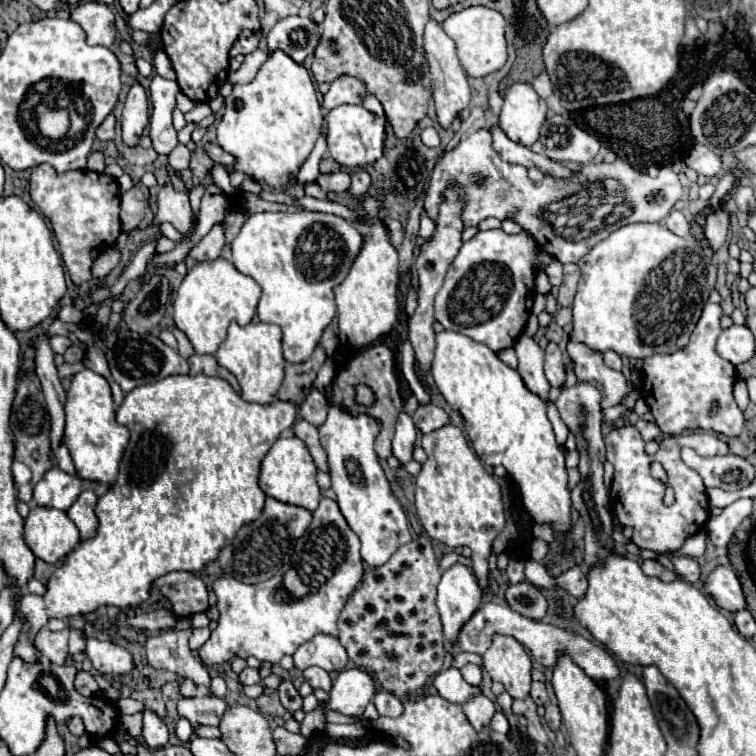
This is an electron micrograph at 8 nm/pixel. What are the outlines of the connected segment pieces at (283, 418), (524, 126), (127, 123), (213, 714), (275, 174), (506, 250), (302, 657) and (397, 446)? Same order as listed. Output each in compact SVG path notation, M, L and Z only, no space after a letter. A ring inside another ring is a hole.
M167 376L155 384L145 384L139 386L135 390L131 390L123 404L117 410L117 422L125 424L131 432L131 442L125 450L123 462L121 462L121 472L119 478L115 482L115 486L111 486L111 490L97 500L97 518L99 518L99 530L97 536L91 540L81 542L65 560L63 566L59 566L49 584L47 584L47 592L45 596L35 596L35 594L25 594L19 602L19 610L23 614L23 618L27 618L27 622L31 624L29 636L33 638L37 634L37 630L41 630L49 618L61 618L67 620L71 616L81 616L81 614L89 614L95 612L101 606L117 606L117 608L135 608L141 602L145 602L149 598L149 590L155 578L165 576L169 572L175 570L185 570L185 572L199 572L203 570L209 562L217 560L221 548L229 546L235 538L235 534L239 532L239 528L243 524L251 524L253 520L257 520L263 512L263 504L265 504L265 492L259 488L259 468L261 468L261 460L265 458L265 454L269 452L269 448L275 444L275 440L279 438L279 434L287 428L293 426L297 418L297 406L291 402L271 402L271 404L253 404L253 402L245 402L239 394L235 394L235 390L231 388L231 384L219 376Z
M513 84L505 94L505 104L499 116L501 130L523 146L539 140L539 130L545 122L547 104L537 96L531 84Z
M137 82L131 86L123 108L123 118L121 118L123 142L133 148L139 146L139 138L147 124L149 124L149 102L143 86Z
M181 698L177 702L177 712L181 718L187 718L193 726L205 724L205 726L219 726L221 714L225 712L227 704L223 698Z
M275 50L249 84L235 84L233 98L225 100L225 112L217 126L219 146L235 156L235 170L263 182L273 190L283 190L309 158L323 132L323 114L313 80L305 66Z
M501 228L477 232L461 246L449 268L445 284L435 298L435 318L445 330L467 334L471 340L489 346L493 352L511 348L523 334L531 314L537 248L535 238L525 230L519 234L507 234Z
M317 634L309 642L297 648L293 660L295 668L299 670L319 666L327 672L341 672L347 666L349 656L337 638L327 634Z
M405 412L399 414L397 418L397 426L395 426L395 436L393 436L393 456L403 464L413 460L413 446L415 446L415 434L417 428L411 420L411 416L407 416Z

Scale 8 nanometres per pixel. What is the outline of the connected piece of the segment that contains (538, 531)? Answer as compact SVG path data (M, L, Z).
M534 524L533 534L536 538L540 538L548 544L551 544L555 540L553 530L551 530L551 526L549 526L549 524Z

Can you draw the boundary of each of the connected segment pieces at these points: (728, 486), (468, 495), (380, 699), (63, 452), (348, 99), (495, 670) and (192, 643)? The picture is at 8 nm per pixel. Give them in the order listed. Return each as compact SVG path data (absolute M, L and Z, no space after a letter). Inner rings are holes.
M685 448L681 452L683 462L699 472L705 488L721 488L725 492L735 492L747 488L755 480L755 468L741 456L713 456L701 458L693 450Z
M445 424L443 428L429 432L423 436L423 450L427 454L427 462L423 464L417 484L415 484L415 506L419 520L431 540L443 542L451 548L455 546L469 546L473 550L473 574L477 576L477 582L481 588L489 588L489 566L487 558L491 554L493 540L505 526L505 514L501 495L501 486L497 478L487 472L479 460L479 456L469 448L463 432L453 426Z
M379 692L379 694L375 694L375 698L373 698L373 704L375 704L375 708L377 708L377 712L381 714L381 716L391 716L391 718L395 718L397 714L401 714L401 710L403 710L403 702L397 698L397 696L393 696L391 692Z
M61 444L61 446L59 446L59 450L57 450L57 464L59 464L59 468L61 468L63 472L67 472L67 474L75 476L75 466L73 466L73 462L71 462L69 450L67 450L63 444Z
M339 76L335 82L331 82L329 92L325 94L323 108L333 110L341 104L361 104L361 98L367 94L365 86L357 82L353 76Z
M497 636L493 638L491 648L483 654L483 668L489 674L489 678L493 682L501 682L507 690L507 694L511 698L519 698L525 700L529 696L529 688L531 688L531 658L525 652L525 648L509 636Z
M193 628L193 634L189 638L189 648L199 650L209 640L209 634L211 634L209 628Z

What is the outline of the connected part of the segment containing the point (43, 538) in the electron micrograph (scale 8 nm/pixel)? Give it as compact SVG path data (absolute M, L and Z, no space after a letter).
M31 506L25 518L25 544L29 550L47 564L63 560L77 544L77 526L61 510L45 510L41 506Z

